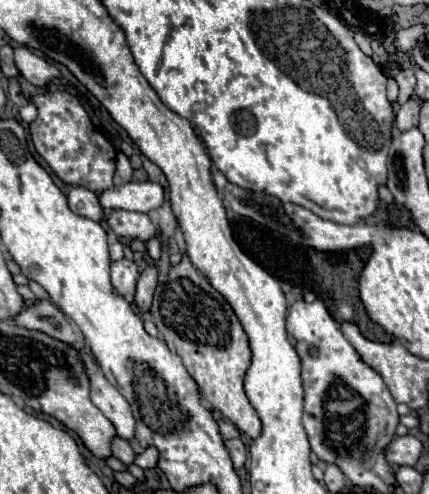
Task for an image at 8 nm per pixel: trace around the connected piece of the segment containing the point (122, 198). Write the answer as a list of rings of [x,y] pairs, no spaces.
[[[128,182],[118,188],[110,188],[102,192],[100,204],[102,208],[122,208],[132,212],[150,212],[160,208],[164,200],[162,186],[158,182]]]

